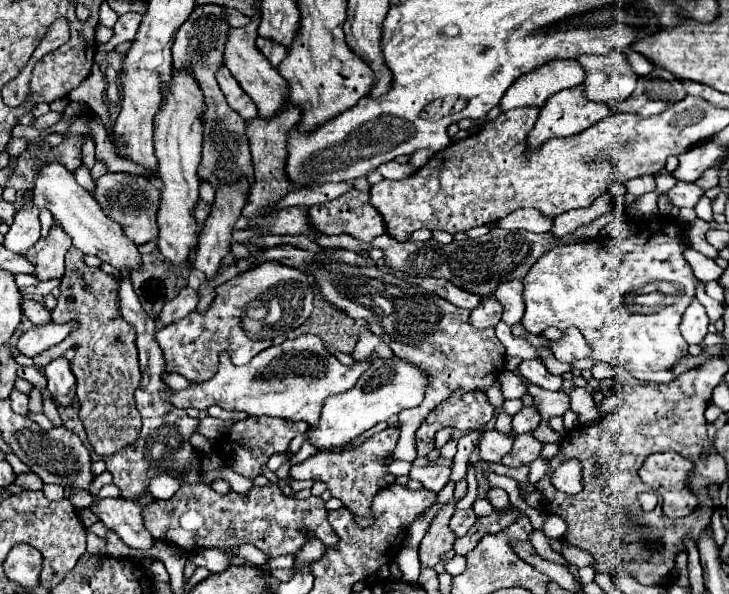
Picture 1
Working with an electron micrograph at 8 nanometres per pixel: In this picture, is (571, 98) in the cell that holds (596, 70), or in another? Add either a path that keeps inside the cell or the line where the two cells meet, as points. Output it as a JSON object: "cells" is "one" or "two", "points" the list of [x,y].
{"cells":"two","points":[[583,84],[583,86],[585,87],[585,96],[589,100],[593,100],[593,102],[604,102],[605,104],[611,104]]}

